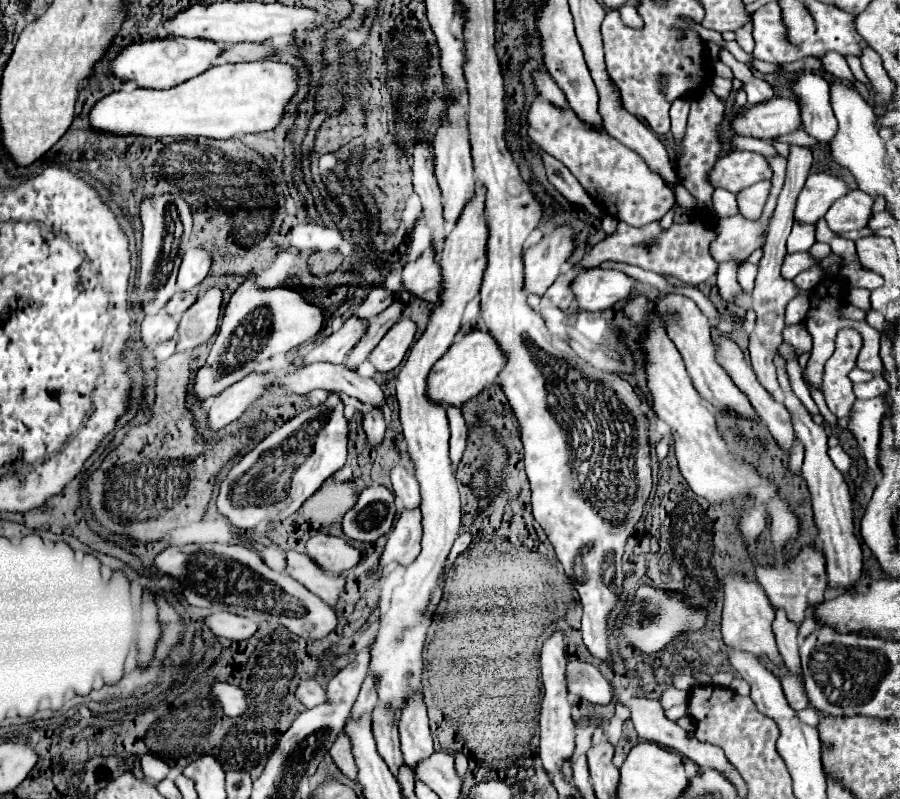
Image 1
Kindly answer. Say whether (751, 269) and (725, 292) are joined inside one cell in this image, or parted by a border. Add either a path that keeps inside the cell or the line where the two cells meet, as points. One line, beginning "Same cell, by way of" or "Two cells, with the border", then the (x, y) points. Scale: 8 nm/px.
Two cells, with the border (739, 265), (737, 269), (737, 281), (739, 282), (742, 291)

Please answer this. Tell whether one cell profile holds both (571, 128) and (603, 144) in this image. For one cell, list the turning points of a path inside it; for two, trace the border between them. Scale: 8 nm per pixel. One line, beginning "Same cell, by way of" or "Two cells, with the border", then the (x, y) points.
Same cell, by way of (588, 137)

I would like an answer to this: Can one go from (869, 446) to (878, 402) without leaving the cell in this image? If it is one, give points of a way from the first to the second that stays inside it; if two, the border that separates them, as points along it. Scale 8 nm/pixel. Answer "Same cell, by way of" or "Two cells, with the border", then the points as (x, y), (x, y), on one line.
Same cell, by way of (875, 412)

